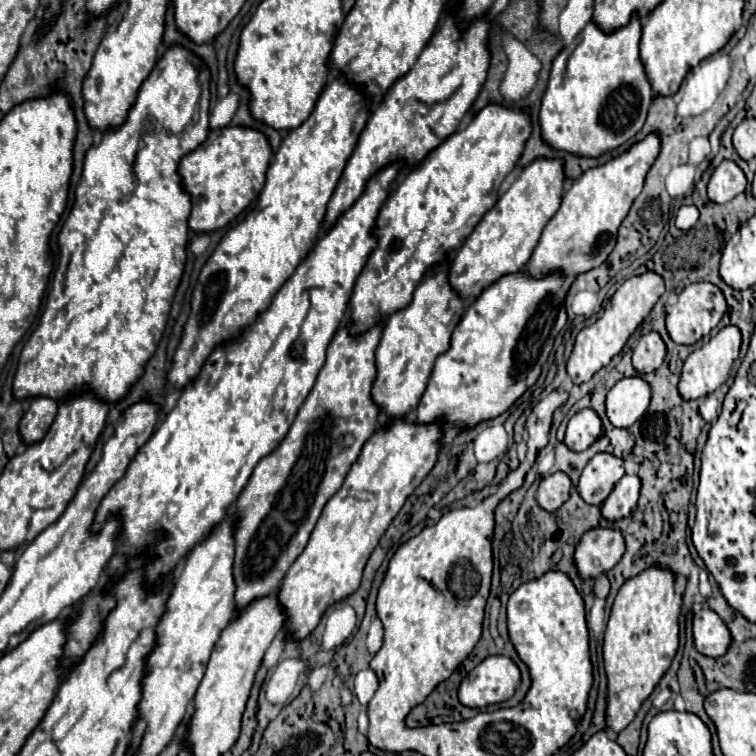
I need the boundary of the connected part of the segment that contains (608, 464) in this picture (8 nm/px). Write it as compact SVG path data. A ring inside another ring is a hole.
M606 452L596 454L582 470L578 492L586 504L602 504L624 476L624 462Z

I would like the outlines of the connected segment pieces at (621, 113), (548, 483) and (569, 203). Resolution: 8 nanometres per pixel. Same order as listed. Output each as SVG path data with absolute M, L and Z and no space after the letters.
M634 14L626 26L610 34L602 32L596 22L588 22L586 28L578 34L574 50L564 48L554 58L548 88L540 108L542 134L550 146L554 146L556 150L574 152L586 158L596 158L608 150L618 148L642 128L648 114L648 106L654 98L654 92L648 82L644 62L640 58L640 36L642 36L642 24L638 14Z
M554 472L554 474L546 476L540 482L538 494L536 494L540 508L544 508L546 512L556 512L568 500L570 486L572 486L572 482L564 472Z
M650 132L644 140L632 144L618 158L586 170L578 180L574 180L562 198L560 210L546 224L542 238L528 262L528 272L532 276L544 276L546 272L560 270L566 276L576 276L600 266L612 252L620 222L626 218L634 198L642 192L646 174L658 154L660 136L658 132Z

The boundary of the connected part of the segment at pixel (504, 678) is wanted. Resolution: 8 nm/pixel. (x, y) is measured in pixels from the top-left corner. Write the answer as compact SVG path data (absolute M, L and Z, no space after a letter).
M488 656L466 674L458 700L468 708L486 708L508 700L520 682L520 670L508 656Z

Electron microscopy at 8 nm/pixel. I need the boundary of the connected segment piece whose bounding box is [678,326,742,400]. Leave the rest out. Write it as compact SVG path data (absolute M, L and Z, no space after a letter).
M726 326L722 328L714 338L710 338L710 342L706 342L702 348L694 350L682 368L682 376L678 382L678 392L684 400L696 400L702 396L712 394L716 388L720 388L728 376L730 376L730 368L734 364L734 360L738 358L740 352L740 344L742 344L742 336L738 332L738 328L734 326Z

